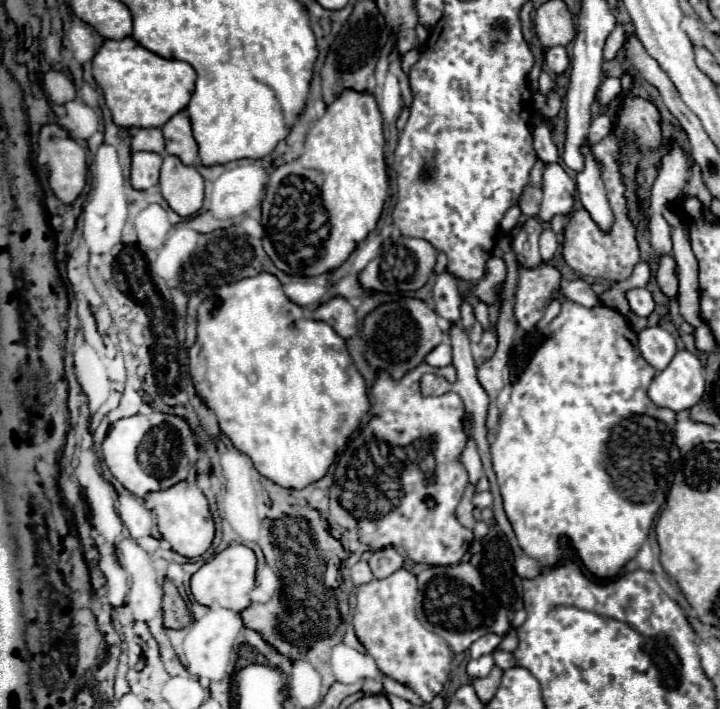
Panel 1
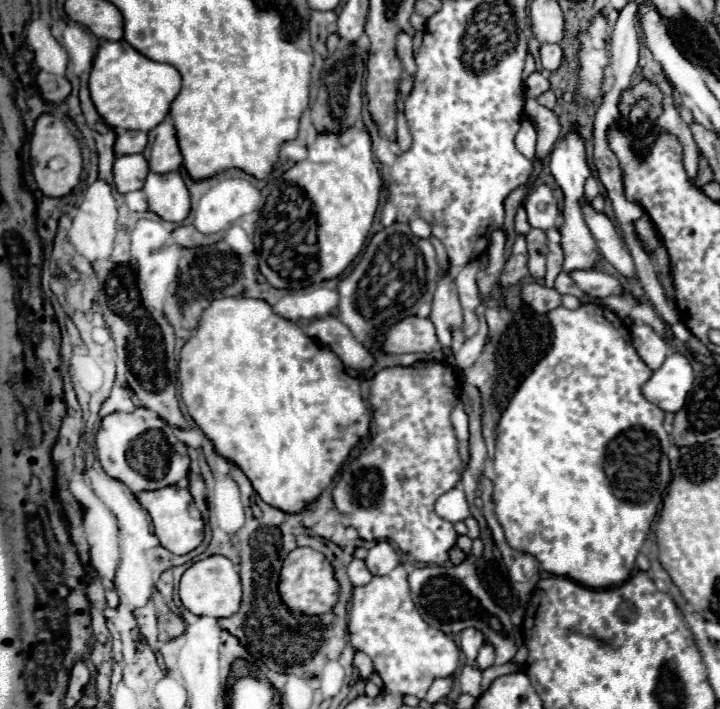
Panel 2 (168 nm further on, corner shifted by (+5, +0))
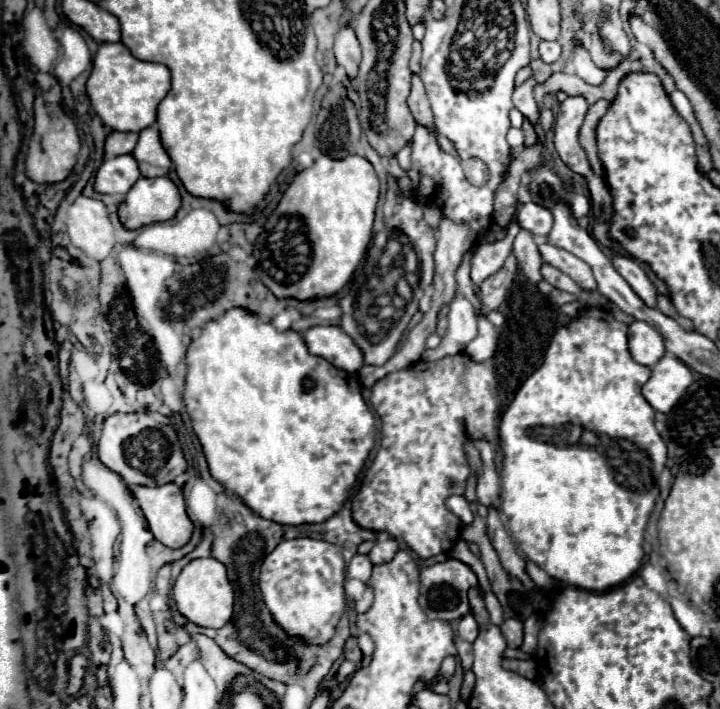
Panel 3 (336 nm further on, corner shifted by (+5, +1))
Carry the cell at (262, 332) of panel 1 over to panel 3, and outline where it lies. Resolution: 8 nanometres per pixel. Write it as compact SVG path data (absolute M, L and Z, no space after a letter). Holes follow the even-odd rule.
M230 309L224 313L220 319L206 323L204 333L194 339L188 347L186 353L186 365L188 365L188 375L186 375L186 391L184 391L184 403L186 411L192 419L192 429L202 445L210 475L222 483L228 491L232 491L246 507L250 507L256 515L280 523L280 525L302 525L302 523L322 523L330 519L334 513L342 509L346 499L350 497L356 477L364 467L364 461L374 447L374 415L364 403L362 397L362 385L360 381L340 369L334 369L328 361L322 357L314 357L308 353L308 347L304 345L304 339L296 331L284 331L278 333L270 323L262 323L256 315L250 315L242 309Z

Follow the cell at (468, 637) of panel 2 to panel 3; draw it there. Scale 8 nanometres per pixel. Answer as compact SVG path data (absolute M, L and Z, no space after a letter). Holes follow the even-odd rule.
M464 615L460 625L458 625L458 635L464 639L464 641L474 641L478 637L478 623L472 615Z

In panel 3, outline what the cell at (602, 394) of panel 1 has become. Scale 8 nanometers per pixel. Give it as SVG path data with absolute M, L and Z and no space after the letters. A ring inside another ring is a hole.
M588 309L570 325L560 327L554 333L546 349L542 365L522 383L514 401L502 415L502 423L500 423L500 447L504 451L504 463L502 463L502 473L500 473L502 475L502 505L500 505L502 515L506 517L512 537L520 545L520 549L526 553L526 557L534 561L538 567L542 567L550 577L562 583L568 583L572 587L602 593L618 583L624 583L642 565L644 529L646 529L648 515L654 507L654 499L658 497L658 487L654 485L654 479L662 473L666 465L666 445L654 427L654 409L648 405L648 401L640 393L640 387L644 385L644 381L648 381L648 377L650 377L650 369L632 361L628 353L628 325L616 321L604 309Z

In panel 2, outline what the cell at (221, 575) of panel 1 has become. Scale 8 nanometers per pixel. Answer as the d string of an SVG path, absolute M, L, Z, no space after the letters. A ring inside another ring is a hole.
M208 556L204 560L198 560L192 564L180 580L178 594L182 604L198 616L214 616L214 618L226 618L238 612L240 608L240 598L242 598L242 584L240 584L240 574L236 566L226 558L226 556Z

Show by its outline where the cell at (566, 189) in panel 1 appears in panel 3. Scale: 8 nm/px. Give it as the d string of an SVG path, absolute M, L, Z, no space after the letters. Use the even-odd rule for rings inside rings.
M538 203L520 205L516 213L516 221L522 229L530 231L536 237L548 237L552 229L552 213Z

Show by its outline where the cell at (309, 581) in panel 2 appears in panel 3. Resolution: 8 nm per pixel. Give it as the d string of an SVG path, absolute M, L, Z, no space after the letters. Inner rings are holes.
M320 539L282 541L260 565L258 579L262 599L290 637L302 639L306 645L326 645L334 637L334 629L344 613L344 559L342 549Z

